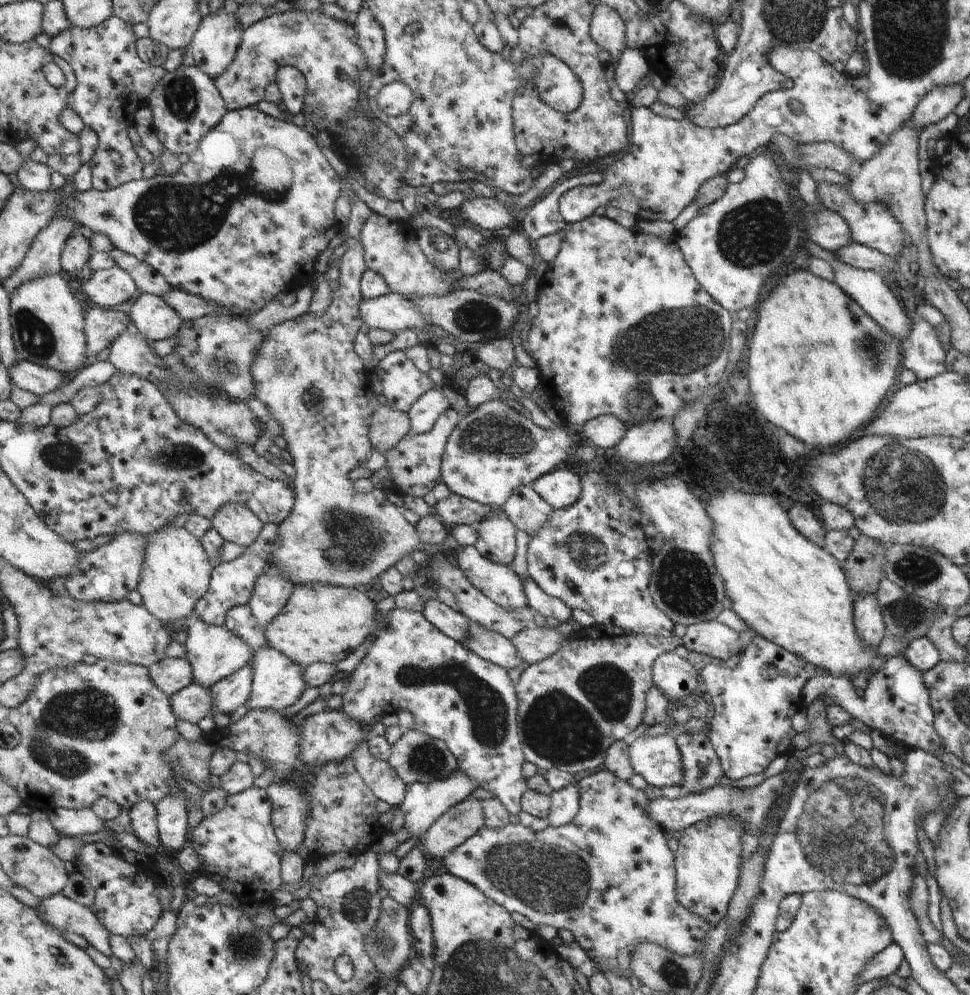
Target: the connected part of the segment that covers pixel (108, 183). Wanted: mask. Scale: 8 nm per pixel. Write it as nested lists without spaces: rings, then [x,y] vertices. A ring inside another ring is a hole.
[[[111,16],[97,28],[69,28],[51,42],[51,52],[71,62],[79,78],[79,86],[69,98],[69,106],[79,114],[87,128],[93,128],[99,136],[99,148],[89,162],[93,172],[93,188],[107,192],[121,188],[129,182],[143,180],[143,162],[133,150],[133,142],[127,136],[127,128],[141,106],[147,106],[153,90],[163,78],[163,70],[155,68],[139,58],[139,36],[135,26],[129,26],[123,18]]]

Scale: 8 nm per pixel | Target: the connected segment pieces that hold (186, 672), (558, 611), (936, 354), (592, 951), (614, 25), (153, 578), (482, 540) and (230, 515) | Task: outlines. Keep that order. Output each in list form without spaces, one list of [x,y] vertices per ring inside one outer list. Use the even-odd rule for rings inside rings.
[[[167,658],[149,670],[155,684],[171,698],[195,682],[195,666],[187,658]]]
[[[527,572],[525,580],[525,592],[529,596],[529,606],[533,610],[537,610],[537,614],[541,614],[543,618],[549,616],[549,618],[557,618],[557,620],[567,620],[569,618],[569,612],[571,608],[567,608],[567,604],[563,600],[557,600],[557,598],[551,598]]]
[[[917,312],[913,316],[913,326],[909,336],[901,342],[901,370],[911,370],[919,380],[931,380],[945,372],[945,350],[937,340],[937,334],[925,318]]]
[[[599,770],[599,772],[591,772],[587,778],[583,780],[577,780],[579,784],[579,814],[575,816],[575,820],[567,826],[561,826],[561,828],[547,828],[543,832],[535,832],[531,828],[527,828],[525,824],[507,824],[505,828],[501,830],[495,830],[495,828],[489,828],[485,824],[483,830],[479,830],[479,834],[475,834],[473,838],[469,838],[461,848],[453,850],[451,854],[447,854],[447,858],[443,860],[443,870],[447,870],[449,874],[455,874],[459,878],[465,878],[467,882],[473,882],[475,886],[479,886],[491,900],[499,902],[503,908],[507,908],[509,912],[521,912],[529,922],[533,922],[535,926],[553,926],[553,928],[567,928],[573,936],[573,942],[577,942],[585,954],[595,962],[595,968],[597,966],[605,966],[605,970],[613,970],[619,978],[629,978],[631,976],[631,968],[629,968],[629,958],[631,958],[631,950],[639,944],[639,942],[655,942],[679,956],[703,956],[699,952],[701,948],[701,940],[705,936],[707,930],[711,930],[711,926],[707,922],[703,922],[703,918],[697,918],[695,914],[691,914],[689,910],[685,910],[681,904],[677,904],[675,900],[675,868],[673,868],[673,854],[667,850],[667,842],[669,842],[669,836],[657,826],[653,824],[647,816],[645,816],[645,806],[647,806],[647,792],[641,792],[641,790],[635,790],[631,788],[627,782],[623,782],[619,776],[611,774],[609,770]]]
[[[595,4],[595,12],[591,16],[591,38],[599,44],[605,52],[609,52],[609,64],[617,64],[625,46],[625,22],[621,16],[605,4]]]
[[[161,528],[157,534],[151,534],[151,544],[147,548],[147,562],[139,584],[143,604],[165,624],[177,626],[183,620],[191,620],[195,604],[209,592],[213,568],[215,564],[203,548],[203,542],[187,528]]]
[[[501,514],[497,518],[489,518],[485,522],[473,524],[473,528],[479,532],[477,538],[477,550],[491,562],[511,566],[517,554],[517,526],[515,522],[507,516]]]
[[[233,502],[229,506],[223,506],[223,510],[213,520],[213,528],[227,542],[239,544],[247,550],[259,540],[265,528],[265,522],[249,506]]]

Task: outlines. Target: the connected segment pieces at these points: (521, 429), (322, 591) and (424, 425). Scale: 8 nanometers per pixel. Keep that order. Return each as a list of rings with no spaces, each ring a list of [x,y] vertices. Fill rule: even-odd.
[[[503,396],[475,408],[463,422],[469,424],[467,430],[455,430],[449,438],[443,456],[443,482],[453,494],[485,506],[503,508],[519,486],[537,482],[551,474],[559,462],[575,456],[577,446],[571,442],[573,432],[567,426],[559,424],[551,432],[543,430],[531,418],[509,408]]]
[[[295,586],[289,604],[271,622],[265,638],[293,662],[309,668],[313,664],[337,664],[349,658],[373,634],[377,622],[377,602],[365,594],[365,588]]]
[[[431,390],[425,396],[421,396],[409,412],[413,434],[427,434],[447,408],[451,408],[451,402],[441,392]]]

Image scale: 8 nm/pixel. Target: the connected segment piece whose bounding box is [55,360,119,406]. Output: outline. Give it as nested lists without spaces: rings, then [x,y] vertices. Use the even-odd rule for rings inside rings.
[[[107,360],[107,362],[89,362],[85,366],[85,370],[81,370],[79,374],[71,376],[67,380],[67,384],[55,392],[55,406],[61,404],[69,404],[77,392],[81,392],[83,388],[91,388],[91,386],[103,386],[107,384],[119,370]]]

